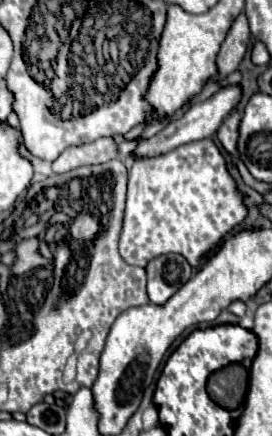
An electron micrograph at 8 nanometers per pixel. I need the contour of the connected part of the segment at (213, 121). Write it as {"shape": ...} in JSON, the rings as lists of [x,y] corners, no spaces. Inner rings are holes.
{"shape":[[[233,84],[233,86],[225,86],[221,88],[219,92],[215,92],[209,100],[205,102],[199,102],[199,104],[193,104],[185,114],[183,118],[171,122],[165,130],[161,130],[157,136],[149,138],[149,140],[143,140],[137,148],[135,148],[135,154],[139,158],[143,156],[157,156],[157,154],[165,154],[181,144],[187,144],[187,142],[195,142],[195,140],[203,140],[203,138],[213,138],[213,134],[217,132],[217,128],[221,126],[223,118],[241,102],[241,96],[243,96],[243,90],[239,84]]]}

